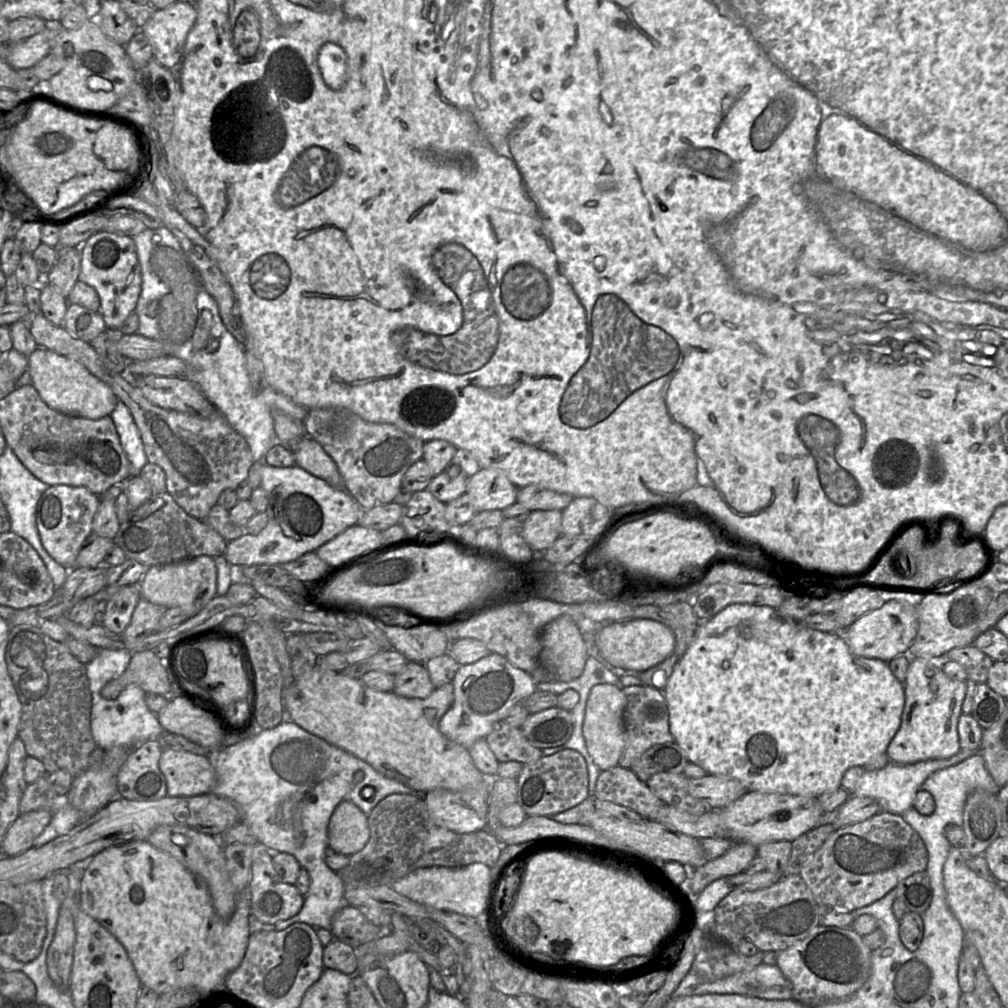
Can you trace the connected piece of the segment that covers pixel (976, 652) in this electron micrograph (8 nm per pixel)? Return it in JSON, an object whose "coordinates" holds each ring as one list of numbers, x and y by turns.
{"coordinates":[[974,645,951,649,947,652,945,660,952,660,962,665,968,679,977,684,986,683,989,669,995,662]]}

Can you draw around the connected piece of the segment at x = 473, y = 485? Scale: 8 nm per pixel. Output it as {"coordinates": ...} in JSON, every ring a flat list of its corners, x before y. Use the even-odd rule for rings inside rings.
{"coordinates":[[480,469,468,478,466,495,476,512,504,510,516,503,518,489,498,469]]}

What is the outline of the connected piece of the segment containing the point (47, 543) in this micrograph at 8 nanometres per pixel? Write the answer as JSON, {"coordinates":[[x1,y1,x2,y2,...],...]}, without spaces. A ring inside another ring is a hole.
{"coordinates":[[49,486,36,509,36,524,41,543,48,554,69,571,75,568,80,548,92,533,92,523,100,504,100,497,84,487]]}

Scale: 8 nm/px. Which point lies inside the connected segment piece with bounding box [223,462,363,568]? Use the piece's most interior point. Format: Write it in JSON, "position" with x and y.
{"position":[304,512]}

